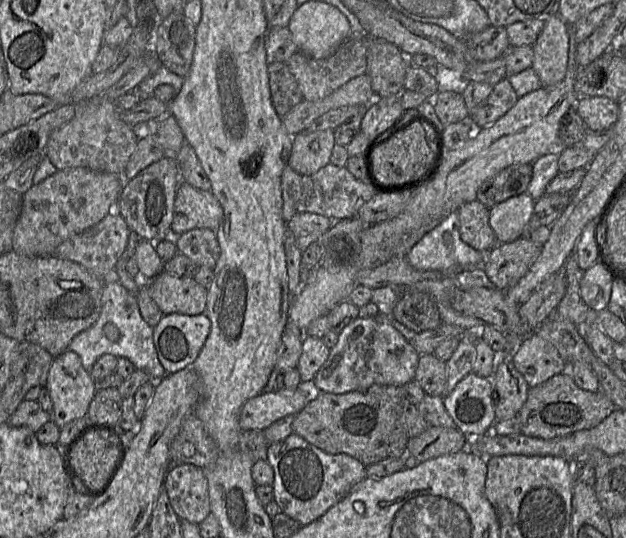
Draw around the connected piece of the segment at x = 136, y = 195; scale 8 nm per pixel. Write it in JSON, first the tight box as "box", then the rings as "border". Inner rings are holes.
{"box":[114,156,180,242],"border":[[[164,156],[140,171],[132,179],[124,182],[114,211],[124,218],[130,231],[135,232],[144,240],[157,242],[171,238],[174,202],[180,183],[180,169],[177,161]]]}

